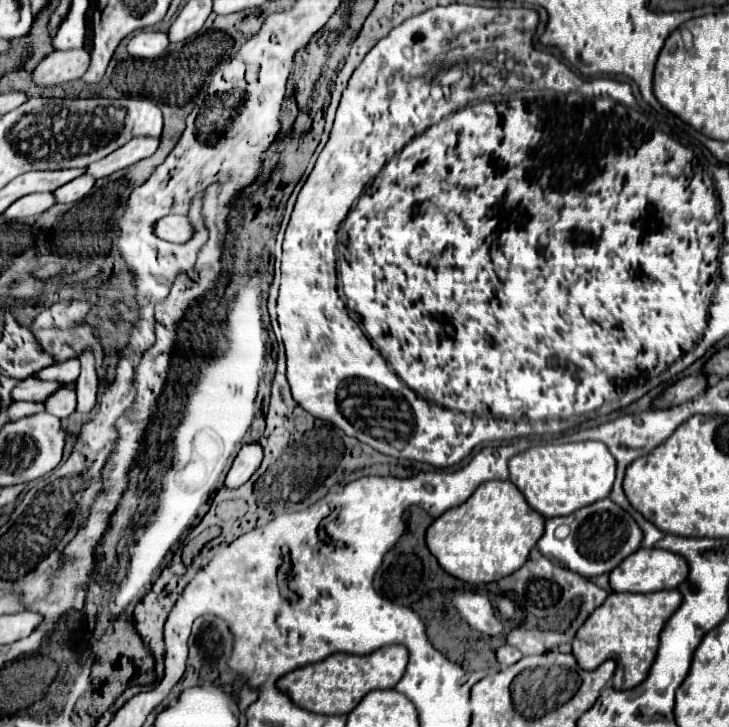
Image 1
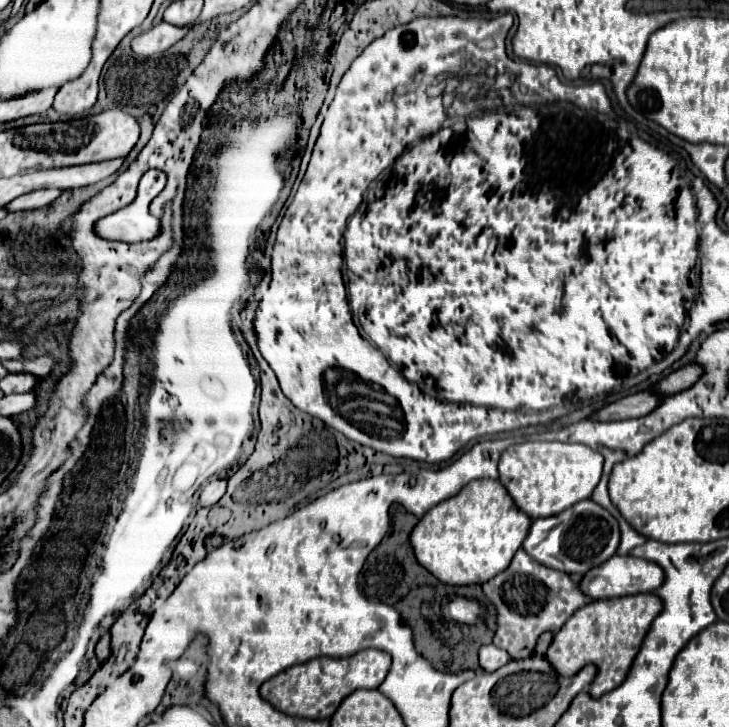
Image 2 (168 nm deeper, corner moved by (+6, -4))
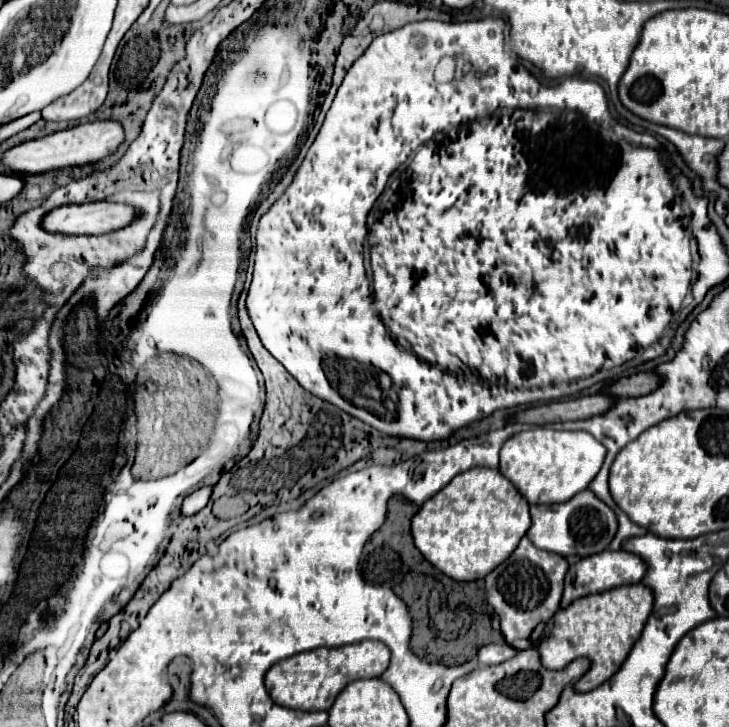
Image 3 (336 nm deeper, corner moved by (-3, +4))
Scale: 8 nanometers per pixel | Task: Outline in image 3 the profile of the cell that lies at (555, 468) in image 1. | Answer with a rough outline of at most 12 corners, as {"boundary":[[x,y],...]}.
{"boundary":[[586,431],[512,435],[498,471],[528,503],[564,503],[600,471]]}

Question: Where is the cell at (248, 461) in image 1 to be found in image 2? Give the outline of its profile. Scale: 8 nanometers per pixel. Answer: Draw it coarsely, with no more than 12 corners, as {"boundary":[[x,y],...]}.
{"boundary":[[227,479],[203,487],[199,501],[211,507],[225,495]]}

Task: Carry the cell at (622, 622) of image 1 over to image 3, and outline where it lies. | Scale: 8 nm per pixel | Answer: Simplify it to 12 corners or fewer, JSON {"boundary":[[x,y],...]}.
{"boundary":[[642,583],[574,599],[546,623],[540,663],[588,657],[586,693],[628,657],[652,611]]}

